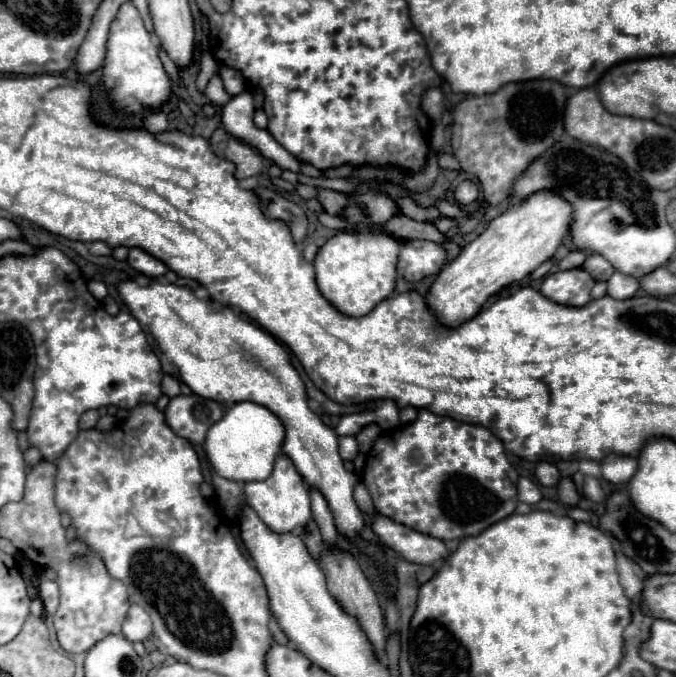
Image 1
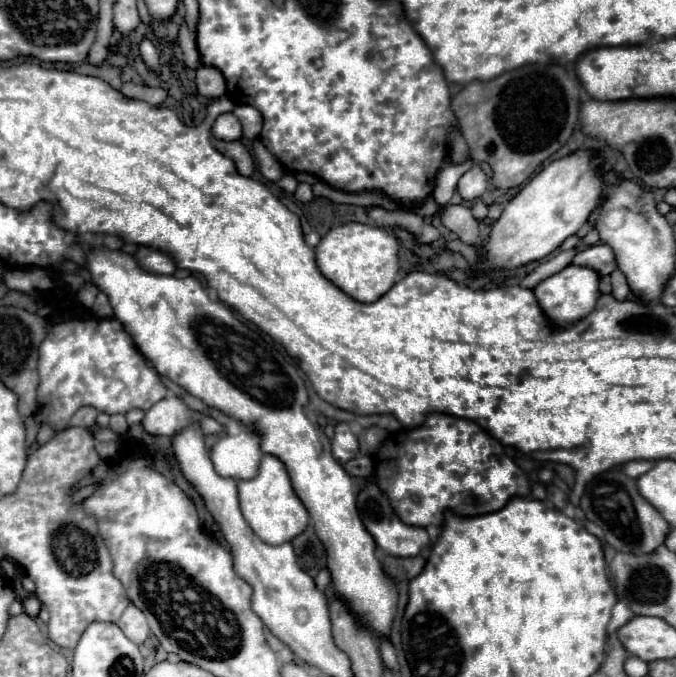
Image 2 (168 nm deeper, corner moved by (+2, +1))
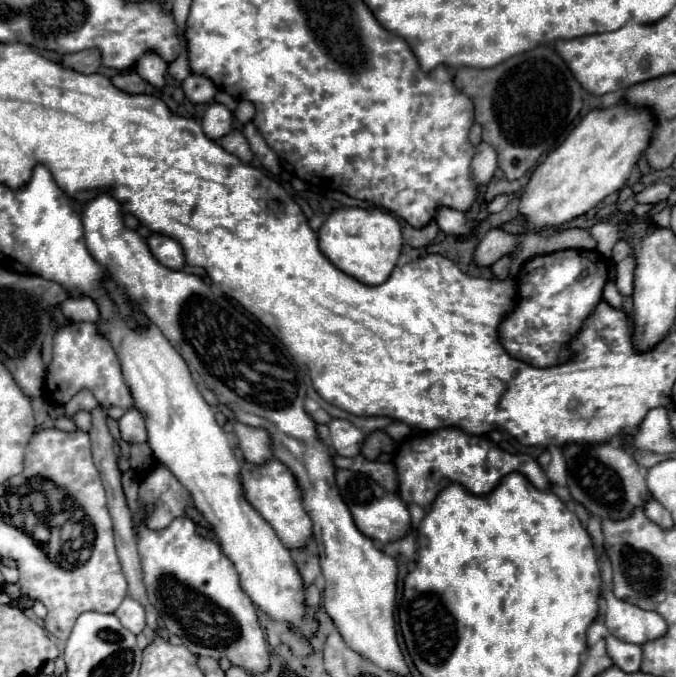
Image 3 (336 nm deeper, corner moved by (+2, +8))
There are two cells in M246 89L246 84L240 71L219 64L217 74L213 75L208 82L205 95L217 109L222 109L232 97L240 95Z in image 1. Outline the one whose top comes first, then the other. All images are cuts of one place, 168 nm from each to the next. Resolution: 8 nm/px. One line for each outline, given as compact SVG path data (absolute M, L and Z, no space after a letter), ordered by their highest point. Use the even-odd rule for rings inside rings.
M219 64L217 77L220 78L223 90L231 97L236 97L247 89L241 72L226 65Z
M217 74L213 75L208 82L205 95L209 102L214 104L217 109L222 109L232 98L223 90L223 86L221 86L220 78L217 77Z

